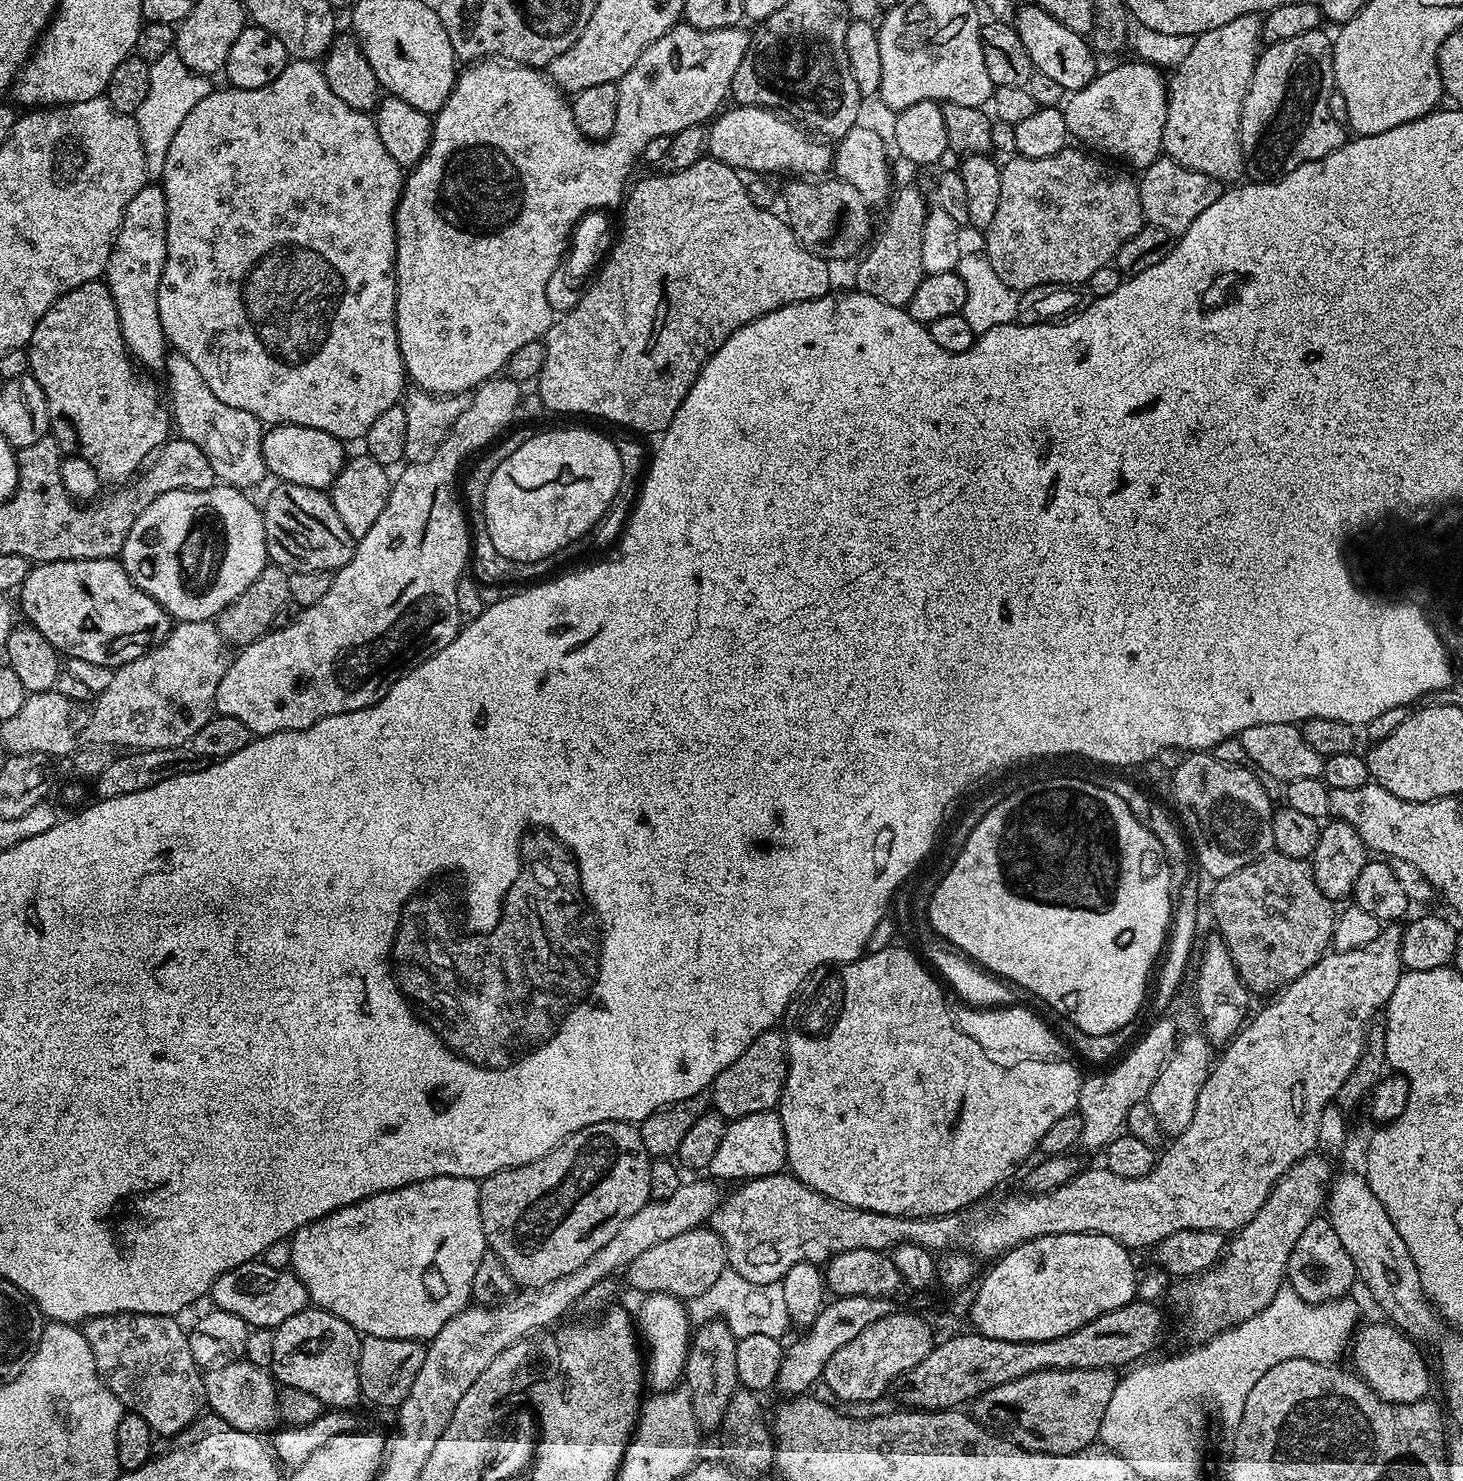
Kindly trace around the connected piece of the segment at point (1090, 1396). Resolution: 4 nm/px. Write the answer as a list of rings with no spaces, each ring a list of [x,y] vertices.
[[[1043,1368],[1037,1372],[1028,1372],[1000,1386],[985,1388],[983,1394],[974,1401],[974,1418],[985,1428],[1013,1440],[1019,1448],[1051,1456],[1074,1454],[1097,1443],[1102,1418],[1106,1414],[1106,1406],[1110,1406],[1117,1379],[1117,1373],[1111,1368]]]

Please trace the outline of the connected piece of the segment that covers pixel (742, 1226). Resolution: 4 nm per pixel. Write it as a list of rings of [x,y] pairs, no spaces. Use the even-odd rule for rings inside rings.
[[[1385,923],[1381,927],[1378,938],[1374,938],[1374,942],[1369,942],[1367,946],[1362,946],[1358,950],[1346,950],[1345,952],[1329,951],[1317,964],[1310,966],[1310,970],[1302,973],[1293,984],[1289,984],[1275,998],[1269,999],[1272,1001],[1257,1016],[1255,1013],[1245,1023],[1244,1027],[1240,1029],[1239,1034],[1228,1041],[1226,1047],[1221,1051],[1225,1052],[1221,1054],[1220,1061],[1217,1064],[1215,1061],[1211,1065],[1206,1082],[1202,1086],[1202,1094],[1198,1094],[1198,1106],[1194,1106],[1194,1118],[1190,1122],[1190,1126],[1186,1130],[1182,1130],[1182,1134],[1171,1141],[1172,1145],[1165,1152],[1161,1151],[1159,1153],[1157,1164],[1152,1167],[1150,1174],[1146,1174],[1142,1178],[1122,1178],[1103,1166],[1097,1166],[1097,1168],[1085,1167],[1077,1172],[1071,1180],[1049,1192],[1032,1192],[1027,1194],[1028,1196],[997,1195],[995,1198],[977,1202],[970,1208],[952,1212],[949,1216],[891,1216],[890,1214],[878,1214],[874,1210],[862,1210],[854,1206],[846,1206],[842,1202],[832,1200],[820,1192],[815,1192],[813,1188],[808,1188],[801,1180],[797,1180],[791,1174],[763,1176],[762,1178],[754,1178],[753,1180],[737,1183],[733,1187],[736,1189],[729,1196],[727,1193],[721,1199],[720,1207],[710,1217],[712,1231],[720,1235],[722,1242],[726,1246],[728,1268],[733,1272],[742,1274],[742,1278],[746,1278],[750,1282],[775,1284],[783,1280],[786,1270],[790,1270],[790,1266],[798,1266],[798,1262],[823,1265],[831,1260],[833,1256],[837,1256],[846,1250],[874,1250],[875,1252],[887,1253],[889,1250],[897,1248],[900,1244],[917,1244],[929,1250],[937,1250],[936,1248],[944,1248],[943,1250],[967,1250],[973,1257],[979,1258],[981,1261],[984,1259],[988,1260],[987,1262],[992,1262],[1001,1256],[1005,1256],[1008,1251],[1012,1248],[1017,1248],[1020,1244],[1030,1242],[1034,1238],[1053,1236],[1054,1234],[1093,1232],[1094,1234],[1102,1234],[1106,1238],[1114,1238],[1114,1242],[1118,1242],[1123,1248],[1129,1250],[1148,1247],[1148,1249],[1151,1249],[1153,1246],[1161,1244],[1166,1238],[1170,1238],[1170,1234],[1178,1234],[1178,1230],[1210,1230],[1211,1232],[1235,1234],[1247,1226],[1250,1218],[1254,1218],[1254,1214],[1258,1214],[1258,1210],[1262,1210],[1262,1202],[1266,1202],[1266,1198],[1270,1194],[1270,1190],[1278,1182],[1278,1178],[1282,1178],[1282,1174],[1286,1174],[1286,1170],[1290,1170],[1290,1166],[1294,1166],[1302,1158],[1306,1158],[1307,1155],[1317,1151],[1319,1119],[1322,1115],[1322,1110],[1326,1105],[1335,1101],[1336,1095],[1342,1087],[1342,1082],[1345,1082],[1346,1078],[1349,1078],[1355,1070],[1356,1063],[1360,1059],[1366,1043],[1366,1029],[1373,1023],[1373,1021],[1371,1022],[1372,1015],[1379,1008],[1380,1011],[1387,1009],[1390,994],[1394,994],[1394,986],[1398,986],[1398,978],[1402,971],[1400,943],[1403,937],[1404,928],[1399,923]]]

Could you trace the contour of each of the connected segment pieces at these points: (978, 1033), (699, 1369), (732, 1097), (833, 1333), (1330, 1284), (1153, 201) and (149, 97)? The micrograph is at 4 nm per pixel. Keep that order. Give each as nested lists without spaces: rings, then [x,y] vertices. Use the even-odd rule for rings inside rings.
[[[967,1002],[951,1009],[956,1029],[966,1038],[974,1038],[978,1046],[989,1056],[1005,1066],[1030,1062],[1031,1060],[1067,1060],[1070,1048],[1063,1036],[1040,1016],[1028,1008],[1013,1006],[973,1006]]]
[[[722,1318],[708,1320],[691,1333],[682,1380],[692,1399],[694,1416],[701,1429],[719,1429],[720,1419],[726,1414],[726,1406],[730,1406],[730,1398],[734,1398],[740,1384],[735,1357],[737,1339]]]
[[[769,1030],[758,1034],[718,1078],[714,1078],[710,1089],[710,1104],[715,1111],[731,1122],[746,1118],[746,1114],[771,1112],[780,1103],[780,1095],[788,1077],[788,1048],[784,1045],[784,1033],[780,1030]]]
[[[836,1296],[825,1303],[823,1310],[814,1318],[814,1322],[807,1329],[808,1332],[801,1340],[787,1345],[784,1361],[780,1367],[778,1388],[791,1398],[807,1393],[823,1377],[826,1362],[846,1346],[846,1342],[854,1342],[862,1330],[866,1330],[874,1322],[893,1315],[893,1301],[883,1296]]]
[[[1319,1216],[1311,1220],[1290,1252],[1288,1263],[1288,1284],[1300,1298],[1311,1304],[1321,1304],[1345,1297],[1346,1293],[1356,1282],[1356,1271],[1353,1260],[1342,1245],[1338,1234],[1335,1233],[1327,1217]]]
[[[1159,158],[1151,165],[1143,169],[1144,177],[1139,177],[1140,197],[1142,198],[1142,210],[1144,219],[1151,227],[1166,230],[1174,238],[1186,231],[1190,222],[1202,214],[1202,210],[1212,203],[1218,202],[1222,191],[1219,180],[1205,179],[1204,189],[1200,189],[1197,183],[1196,173],[1190,171],[1186,166],[1167,158]]]
[[[171,50],[157,61],[149,63],[150,90],[146,94],[142,106],[134,114],[138,134],[142,138],[142,150],[146,154],[146,170],[149,177],[160,178],[164,175],[166,154],[170,151],[170,142],[174,142],[174,134],[178,134],[178,126],[186,119],[186,114],[198,106],[206,94],[214,90],[213,81],[209,77],[201,76],[199,72],[192,72],[182,62],[177,52]]]

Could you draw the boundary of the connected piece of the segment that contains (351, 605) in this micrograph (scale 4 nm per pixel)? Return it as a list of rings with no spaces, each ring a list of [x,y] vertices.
[[[501,374],[493,376],[491,380],[485,380],[479,388],[471,393],[470,406],[466,406],[465,412],[460,415],[458,422],[454,422],[454,426],[448,431],[446,438],[438,445],[435,452],[431,456],[427,456],[425,460],[409,463],[408,469],[400,477],[398,475],[395,477],[392,492],[388,495],[386,502],[386,510],[382,510],[382,514],[378,514],[378,519],[374,522],[374,526],[370,526],[370,531],[361,540],[355,541],[356,549],[350,562],[346,566],[336,569],[330,590],[326,590],[326,594],[322,594],[322,598],[318,602],[314,602],[314,606],[303,609],[298,622],[290,622],[290,626],[285,628],[272,628],[262,638],[243,645],[235,653],[233,662],[226,670],[222,682],[218,682],[215,711],[219,715],[238,718],[238,722],[242,722],[242,726],[251,730],[253,737],[256,738],[279,732],[306,730],[327,716],[346,714],[376,704],[388,693],[390,686],[394,682],[398,682],[398,678],[402,678],[410,669],[418,667],[421,660],[429,660],[434,654],[438,654],[438,650],[442,650],[446,646],[450,646],[450,642],[454,642],[454,638],[460,633],[462,627],[462,621],[458,614],[458,582],[461,576],[465,575],[470,564],[470,527],[468,528],[467,522],[464,521],[465,509],[462,507],[461,497],[458,495],[456,475],[460,472],[460,463],[471,452],[477,451],[476,453],[479,453],[481,450],[487,449],[493,441],[503,437],[509,431],[510,425],[508,423],[515,418],[516,411],[520,408],[520,388],[521,385],[511,376]]]

